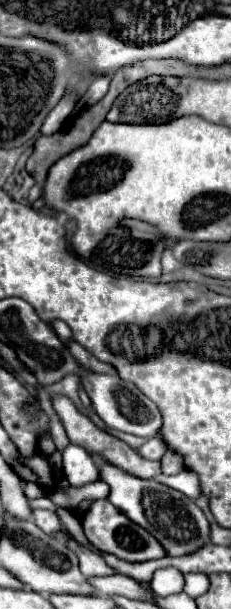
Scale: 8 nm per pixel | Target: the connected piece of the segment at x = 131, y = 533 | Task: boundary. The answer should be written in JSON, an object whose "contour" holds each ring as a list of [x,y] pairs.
{"contour":[[[108,498],[94,500],[88,508],[88,512],[82,518],[82,528],[86,538],[98,548],[98,550],[108,550],[110,554],[128,560],[128,562],[142,562],[142,560],[154,560],[166,556],[164,546],[142,526],[132,522],[128,516],[124,516],[120,510],[116,510]]]}

